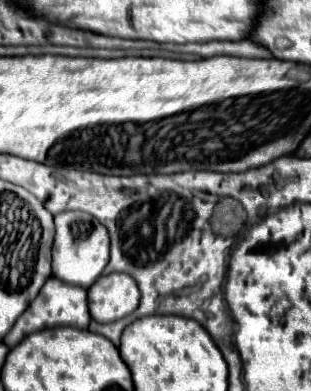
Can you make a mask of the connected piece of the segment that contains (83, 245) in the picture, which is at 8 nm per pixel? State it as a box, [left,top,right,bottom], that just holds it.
[53,212,109,288]

